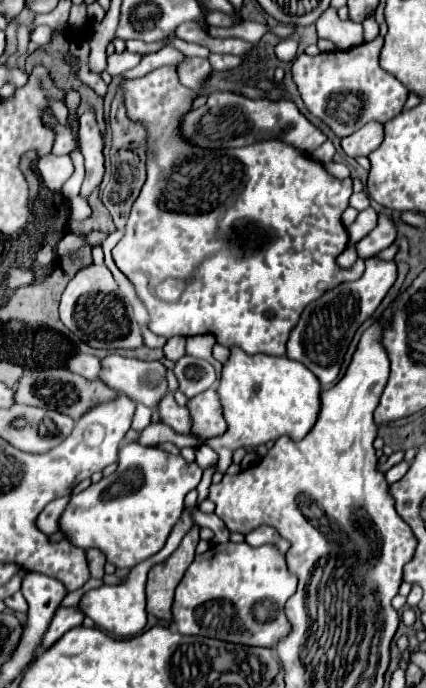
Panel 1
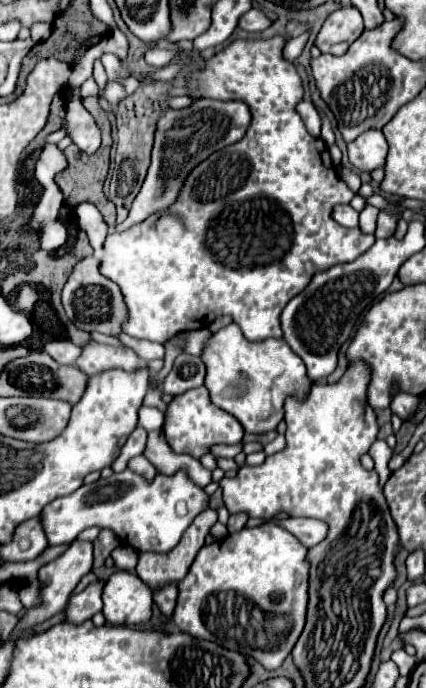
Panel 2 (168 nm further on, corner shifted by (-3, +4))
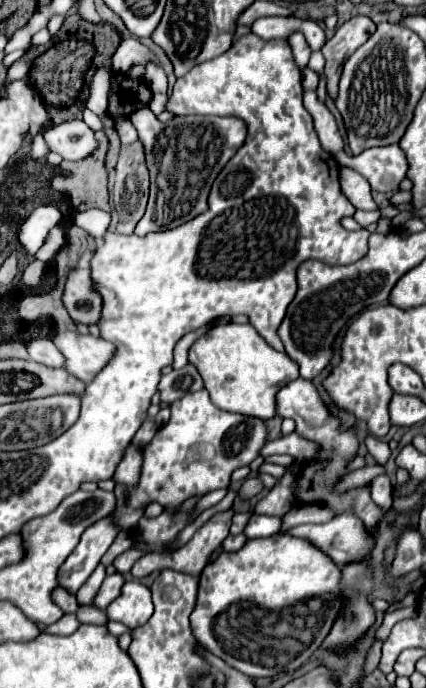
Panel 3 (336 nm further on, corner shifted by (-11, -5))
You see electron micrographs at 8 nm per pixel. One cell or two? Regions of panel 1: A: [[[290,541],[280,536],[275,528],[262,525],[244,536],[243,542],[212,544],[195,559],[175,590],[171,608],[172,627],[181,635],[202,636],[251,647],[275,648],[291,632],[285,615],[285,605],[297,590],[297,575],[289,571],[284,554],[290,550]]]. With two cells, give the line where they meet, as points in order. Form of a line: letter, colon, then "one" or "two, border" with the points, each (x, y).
A: two, border (244, 540), (252, 546), (272, 543), (283, 554)

